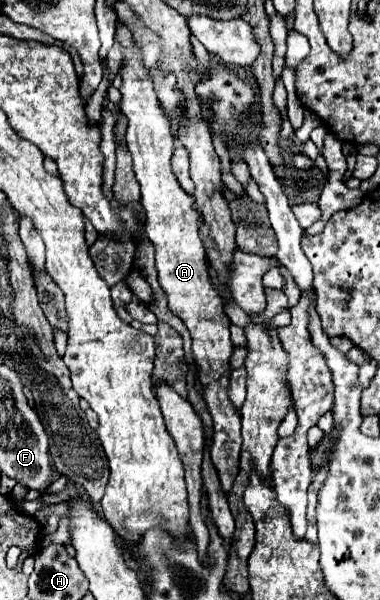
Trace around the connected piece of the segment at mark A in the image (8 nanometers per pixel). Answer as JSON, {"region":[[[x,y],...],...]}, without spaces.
{"region":[[[119,23],[115,41],[123,47],[121,59],[121,113],[127,117],[127,147],[133,155],[133,171],[141,185],[141,205],[145,209],[147,237],[155,245],[155,263],[159,271],[159,283],[169,299],[169,311],[177,315],[191,333],[193,355],[199,369],[199,381],[203,383],[203,395],[207,409],[213,417],[213,445],[209,449],[211,461],[219,473],[221,489],[227,493],[239,469],[241,451],[241,417],[229,401],[229,357],[233,343],[229,335],[229,319],[223,313],[219,293],[209,283],[207,253],[199,239],[199,213],[193,209],[193,197],[187,195],[171,171],[171,157],[175,151],[175,139],[171,123],[153,89],[153,79],[143,63],[143,55],[135,47],[133,33]]]}

